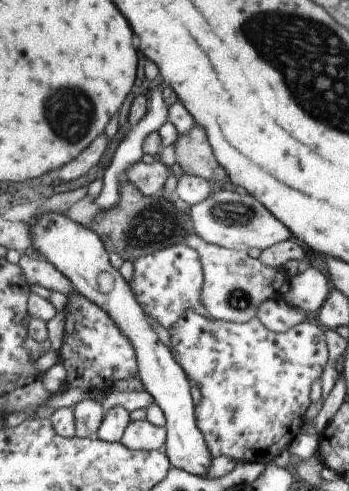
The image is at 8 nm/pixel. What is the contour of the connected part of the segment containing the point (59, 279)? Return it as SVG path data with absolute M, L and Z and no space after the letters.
M23 253L19 264L24 268L30 284L38 284L51 292L69 293L76 290L72 280L49 260L38 260Z

